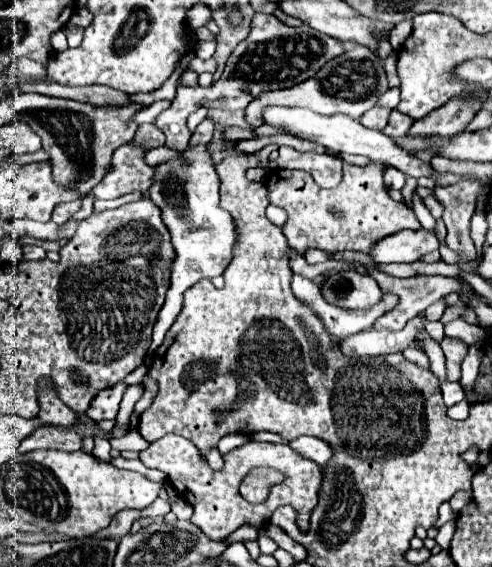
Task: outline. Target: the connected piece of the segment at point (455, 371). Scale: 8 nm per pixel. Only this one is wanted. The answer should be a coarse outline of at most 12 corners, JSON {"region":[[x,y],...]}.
{"region":[[443,337],[447,381],[461,378],[467,345],[457,337]]}

